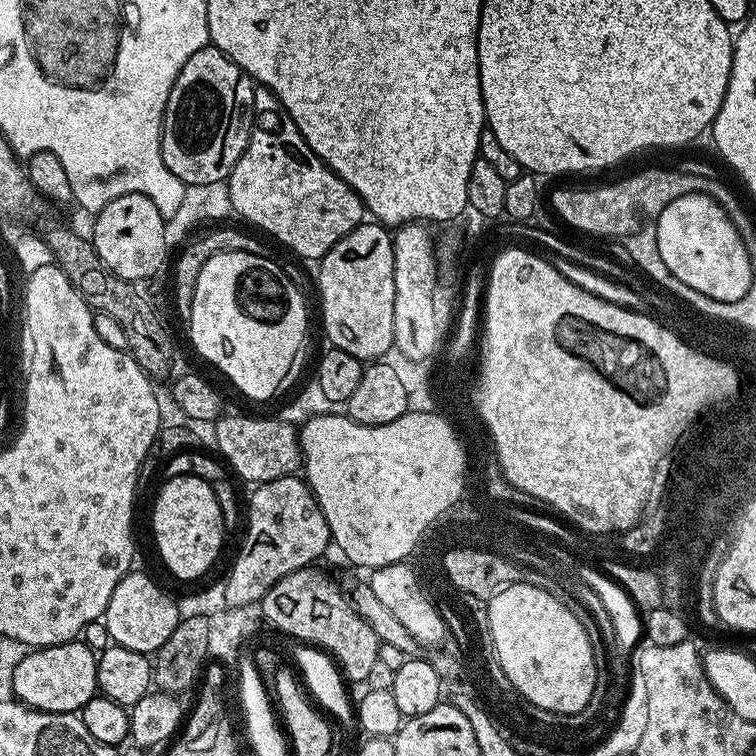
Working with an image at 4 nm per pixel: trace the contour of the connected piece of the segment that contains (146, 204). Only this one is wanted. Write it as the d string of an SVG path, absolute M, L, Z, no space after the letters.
M122 194L122 198L99 205L97 212L100 213L92 224L90 241L110 271L118 278L141 282L163 270L170 252L166 242L166 218L146 194Z

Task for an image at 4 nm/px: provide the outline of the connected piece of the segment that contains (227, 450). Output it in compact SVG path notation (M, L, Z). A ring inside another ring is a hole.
M227 414L221 415L219 419L215 421L214 427L216 427L216 448L222 455L228 459L228 464L241 476L244 480L249 480L249 485L255 486L257 484L265 484L271 480L277 480L283 476L291 476L299 473L302 468L302 453L300 451L300 433L295 423L289 422L287 419L283 420L263 420L260 416L227 416Z

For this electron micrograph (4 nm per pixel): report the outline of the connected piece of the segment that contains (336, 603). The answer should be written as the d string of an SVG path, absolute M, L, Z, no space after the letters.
M316 566L299 568L294 574L282 578L259 601L258 607L263 619L268 619L278 631L293 636L296 642L326 650L349 681L364 680L378 668L380 640L356 612L346 592L318 569Z

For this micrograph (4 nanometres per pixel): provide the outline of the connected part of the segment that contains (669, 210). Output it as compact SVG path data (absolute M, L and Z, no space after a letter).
M686 194L682 198L674 198L674 202L670 202L670 206L666 206L666 210L662 210L662 214L656 217L654 231L658 238L658 254L662 254L662 262L666 262L670 274L674 274L678 282L686 282L690 290L698 290L698 294L706 298L714 298L727 304L738 302L738 298L742 298L742 294L750 290L753 274L746 246L720 203L712 196Z

